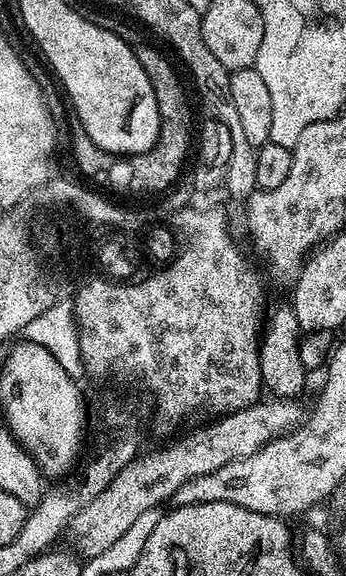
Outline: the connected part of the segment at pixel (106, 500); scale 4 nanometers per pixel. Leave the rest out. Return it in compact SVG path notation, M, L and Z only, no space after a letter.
M261 399L245 409L217 416L209 420L212 421L209 425L185 437L177 436L177 441L165 449L156 449L141 457L133 456L132 461L126 463L126 467L122 467L114 479L110 479L106 491L90 499L90 503L86 503L86 507L82 507L82 511L70 519L66 537L72 540L73 547L77 549L75 552L84 559L102 555L102 551L107 551L133 525L138 515L163 506L163 501L169 502L182 483L210 475L231 461L254 455L273 438L289 432L302 417L302 413L292 405L295 404L288 399Z

